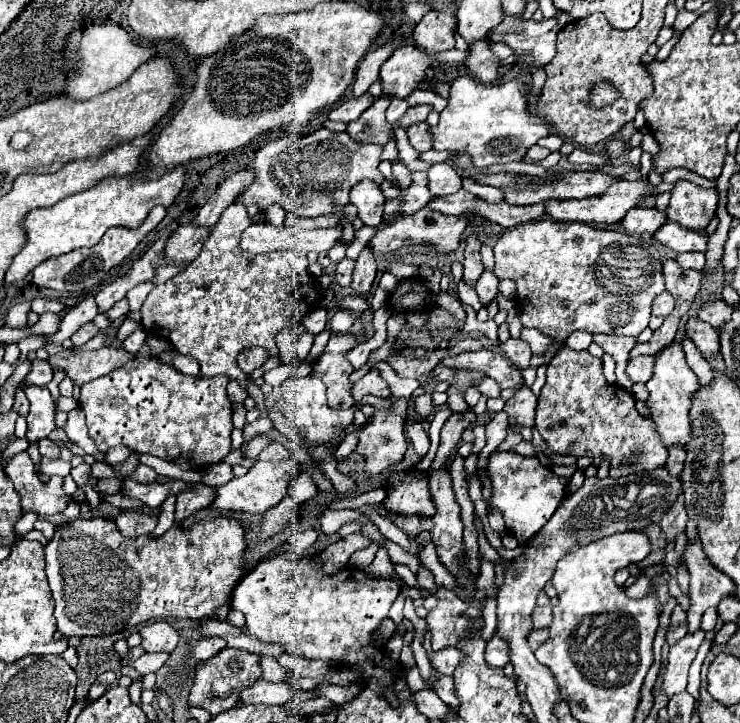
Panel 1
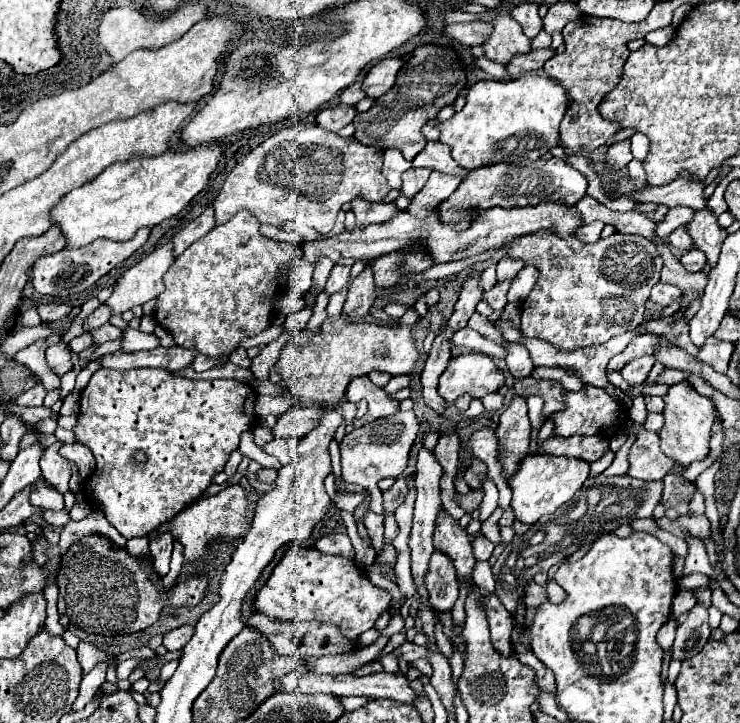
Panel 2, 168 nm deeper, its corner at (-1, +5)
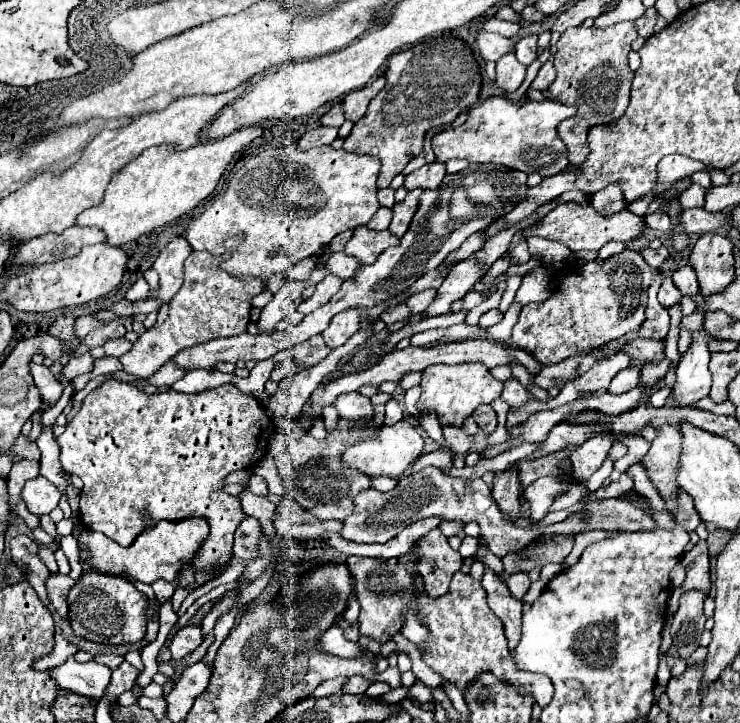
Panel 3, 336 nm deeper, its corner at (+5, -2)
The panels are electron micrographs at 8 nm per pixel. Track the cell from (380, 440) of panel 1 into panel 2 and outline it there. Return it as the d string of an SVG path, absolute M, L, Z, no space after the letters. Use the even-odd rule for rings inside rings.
M398 411L390 415L390 419L378 419L378 423L368 423L368 427L354 429L344 435L340 441L342 455L342 479L346 483L356 483L370 493L370 509L374 513L384 515L382 507L382 491L378 489L378 481L384 477L400 477L408 463L410 447L418 437L420 421L414 411Z

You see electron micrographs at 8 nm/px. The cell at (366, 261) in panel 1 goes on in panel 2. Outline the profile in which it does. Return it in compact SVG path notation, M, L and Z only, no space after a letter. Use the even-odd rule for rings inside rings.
M366 267L350 285L348 289L348 297L346 303L342 307L342 313L346 315L348 321L358 323L362 321L368 313L370 307L376 299L376 287L374 287L374 279L372 279L372 271L370 267Z

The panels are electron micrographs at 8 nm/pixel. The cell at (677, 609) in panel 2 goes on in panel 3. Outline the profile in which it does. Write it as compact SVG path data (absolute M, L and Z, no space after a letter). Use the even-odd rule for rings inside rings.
M700 540L690 552L682 554L682 564L686 568L686 580L680 588L674 588L668 598L668 616L676 614L676 606L680 602L680 594L688 590L700 590L710 592L710 572L708 572L708 546L704 540Z

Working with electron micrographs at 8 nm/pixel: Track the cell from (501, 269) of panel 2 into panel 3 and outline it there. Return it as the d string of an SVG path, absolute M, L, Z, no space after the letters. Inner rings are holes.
M522 238L520 244L510 252L510 264L526 264L530 260L530 252L528 252L528 246L526 246L526 240Z

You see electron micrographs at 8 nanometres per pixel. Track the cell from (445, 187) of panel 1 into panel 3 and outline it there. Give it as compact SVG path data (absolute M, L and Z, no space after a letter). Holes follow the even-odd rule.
M422 188L412 190L412 192L408 192L408 196L406 196L404 202L398 202L398 204L394 206L394 218L392 218L388 230L390 230L392 234L396 234L398 238L402 238L404 232L408 230L408 226L410 226L414 214L416 214L416 210L418 210L422 192L424 192Z

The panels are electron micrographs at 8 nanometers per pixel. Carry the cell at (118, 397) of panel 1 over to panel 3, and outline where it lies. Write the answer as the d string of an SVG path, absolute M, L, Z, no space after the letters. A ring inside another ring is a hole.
M106 380L86 396L78 414L68 422L64 434L58 436L58 444L62 448L62 468L68 474L80 476L84 482L78 518L88 530L102 532L120 546L130 546L136 536L146 530L148 520L178 522L194 516L204 516L208 520L208 540L200 552L196 552L192 566L188 566L178 578L180 586L188 586L194 580L194 572L210 570L232 558L234 530L246 514L236 496L224 494L224 478L228 472L254 466L264 456L270 432L274 432L274 424L266 416L262 404L256 398L242 394L234 384L222 384L198 394L176 390L146 394L134 384Z

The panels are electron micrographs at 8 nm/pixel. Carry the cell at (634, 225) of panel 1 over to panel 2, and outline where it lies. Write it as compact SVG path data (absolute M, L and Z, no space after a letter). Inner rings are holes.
M672 207L666 215L666 219L662 223L656 225L656 235L660 239L666 239L674 229L684 227L686 223L690 223L690 219L694 217L694 211L690 211L688 207Z

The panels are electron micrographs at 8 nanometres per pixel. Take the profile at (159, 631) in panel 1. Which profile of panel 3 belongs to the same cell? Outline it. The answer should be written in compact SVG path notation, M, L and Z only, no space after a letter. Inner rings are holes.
M184 626L184 628L180 628L176 632L176 636L170 642L168 650L170 650L174 660L180 660L182 656L190 654L200 644L202 644L202 632L200 632L200 628L198 626Z

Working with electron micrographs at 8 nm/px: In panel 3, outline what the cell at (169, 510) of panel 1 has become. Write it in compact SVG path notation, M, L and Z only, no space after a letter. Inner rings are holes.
M154 582L154 584L152 584L152 588L154 588L156 598L158 598L158 600L160 600L160 604L162 604L162 602L166 602L168 598L172 598L176 584L174 584L174 582Z

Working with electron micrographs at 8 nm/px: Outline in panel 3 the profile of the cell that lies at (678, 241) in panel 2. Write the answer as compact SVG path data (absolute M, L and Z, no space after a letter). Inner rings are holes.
M660 246L658 250L652 250L652 248L644 248L640 254L644 254L644 258L646 258L646 262L650 264L650 266L660 266L666 258L668 258L668 254L670 254L670 248L668 246Z

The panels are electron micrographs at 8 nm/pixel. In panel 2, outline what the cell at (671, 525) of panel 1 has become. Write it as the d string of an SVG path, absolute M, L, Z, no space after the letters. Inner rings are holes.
M666 475L662 479L662 483L664 483L662 505L666 509L676 509L680 515L688 515L690 513L688 503L690 503L696 487L678 475Z

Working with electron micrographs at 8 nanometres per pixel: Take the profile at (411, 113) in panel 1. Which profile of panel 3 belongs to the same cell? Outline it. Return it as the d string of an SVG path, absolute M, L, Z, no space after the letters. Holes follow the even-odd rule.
M434 38L428 42L420 42L408 50L392 54L386 70L386 86L372 98L368 112L360 122L354 124L350 136L344 140L344 150L354 154L370 154L382 162L378 174L378 186L390 186L392 178L404 170L404 166L422 152L426 130L442 124L454 122L454 118L476 104L480 92L482 76L478 72L478 62L474 60L472 50L458 38Z

